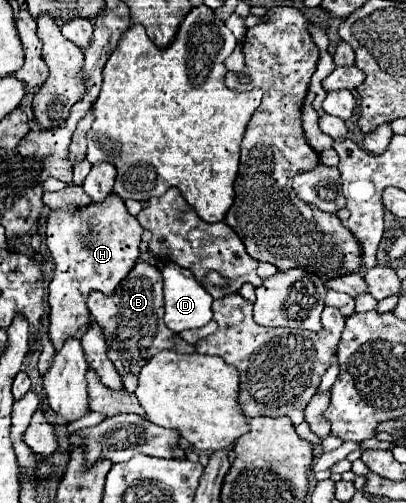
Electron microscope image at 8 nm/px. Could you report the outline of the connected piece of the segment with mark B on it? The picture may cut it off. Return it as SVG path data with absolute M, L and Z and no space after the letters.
M138 261L126 275L126 281L122 281L114 291L114 295L92 291L86 305L92 317L104 329L104 337L108 341L108 357L118 373L138 373L142 365L162 349L174 349L178 353L196 351L196 347L186 343L178 333L170 333L170 329L166 329L162 321L162 275L158 267L150 263Z

